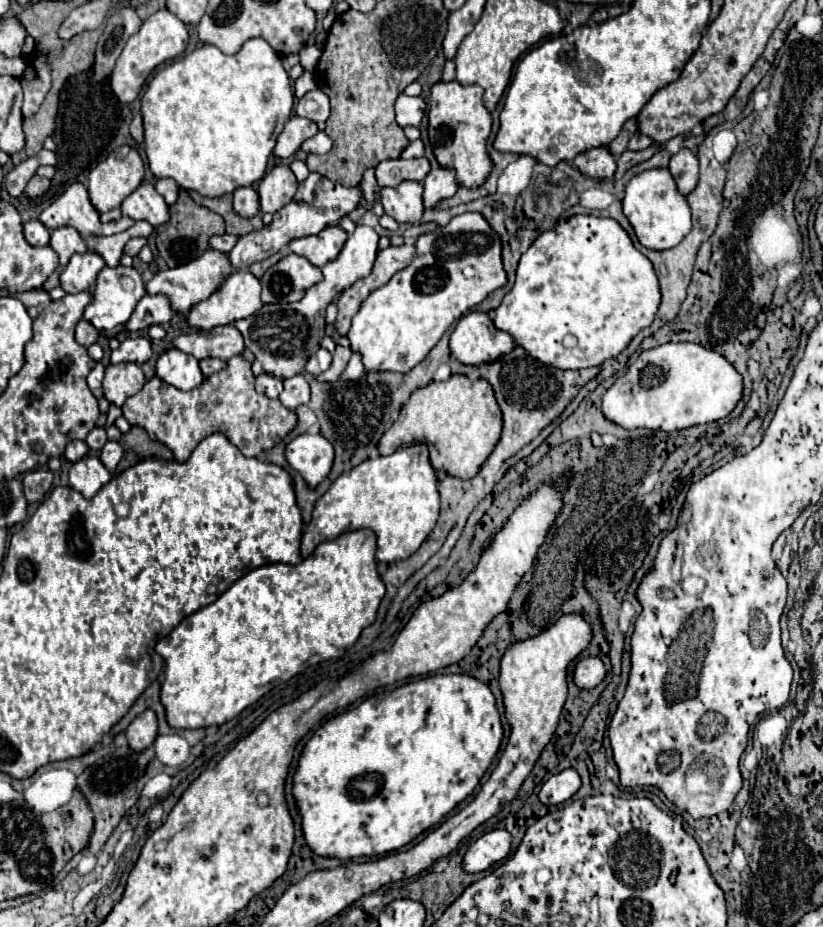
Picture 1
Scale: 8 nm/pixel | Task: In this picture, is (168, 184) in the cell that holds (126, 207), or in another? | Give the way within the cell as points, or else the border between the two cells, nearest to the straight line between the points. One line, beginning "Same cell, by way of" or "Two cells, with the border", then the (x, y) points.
Two cells, with the border (154, 185), (155, 189), (157, 190), (157, 193), (159, 193), (159, 195), (163, 197), (165, 203), (167, 203), (167, 205), (169, 206)

